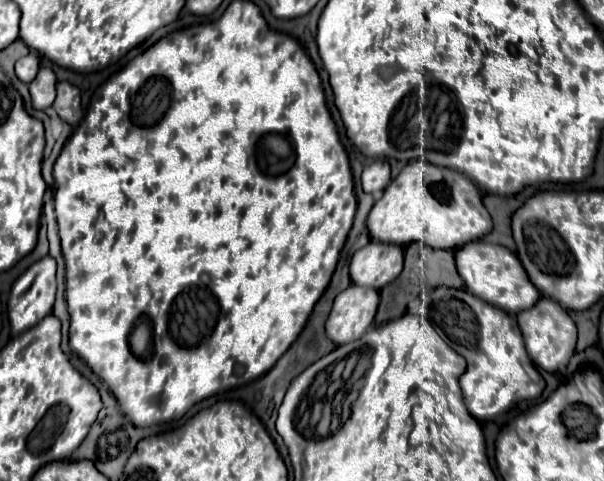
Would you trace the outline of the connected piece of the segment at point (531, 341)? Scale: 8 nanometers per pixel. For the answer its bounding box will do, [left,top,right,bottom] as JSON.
[517,298,577,374]

